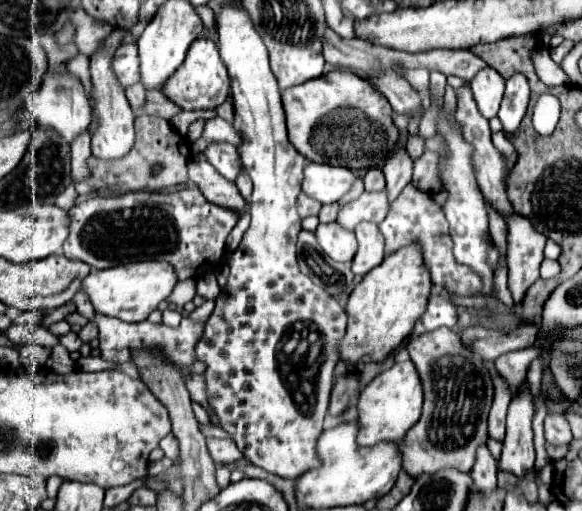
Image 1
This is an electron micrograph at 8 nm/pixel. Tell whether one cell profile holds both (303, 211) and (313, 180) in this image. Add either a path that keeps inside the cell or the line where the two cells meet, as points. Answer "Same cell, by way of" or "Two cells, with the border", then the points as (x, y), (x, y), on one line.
Two cells, with the border (302, 192), (306, 194), (307, 197), (313, 198), (314, 200), (317, 200), (319, 203), (322, 203), (323, 205)

